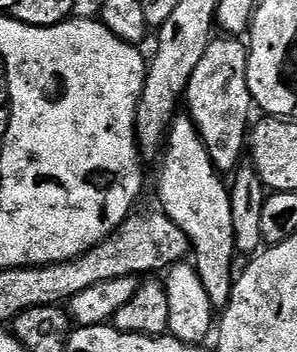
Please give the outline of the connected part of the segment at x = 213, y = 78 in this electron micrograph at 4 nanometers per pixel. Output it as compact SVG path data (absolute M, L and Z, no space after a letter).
M238 37L218 38L211 38L208 49L204 49L204 58L196 64L186 86L184 107L196 125L215 169L220 173L230 173L243 162L242 150L247 150L248 132L252 126L252 100L246 68L248 47Z

